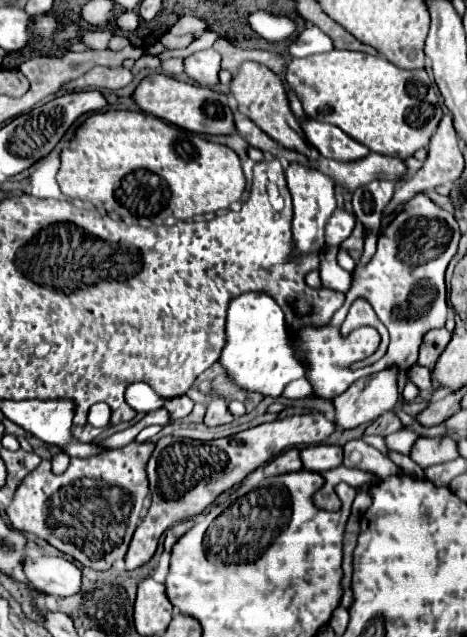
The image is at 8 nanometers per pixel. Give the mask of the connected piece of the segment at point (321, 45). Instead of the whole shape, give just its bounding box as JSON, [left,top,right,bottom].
[293,24,333,52]

